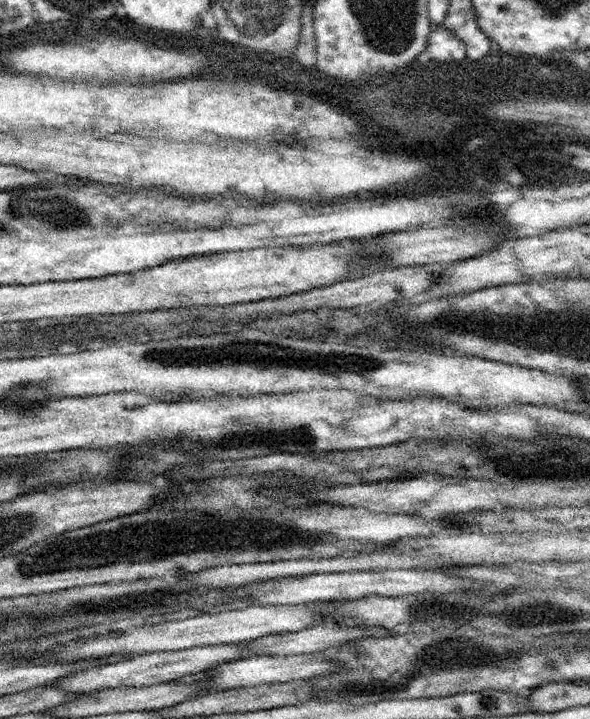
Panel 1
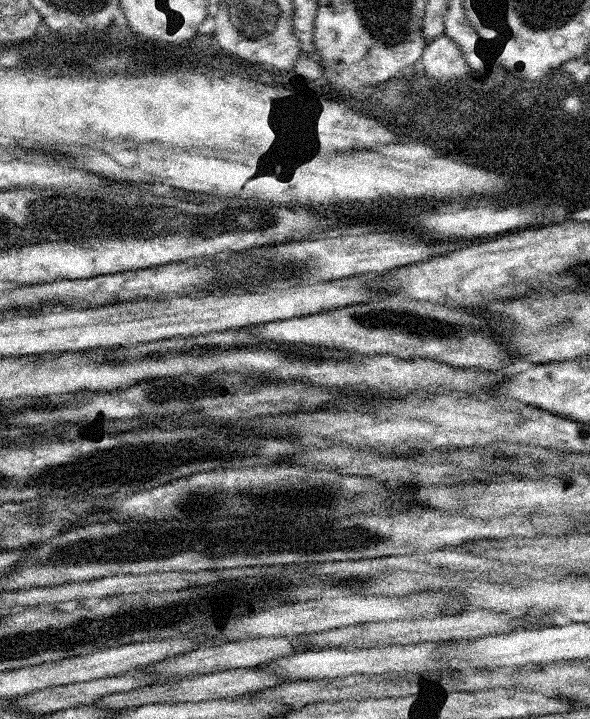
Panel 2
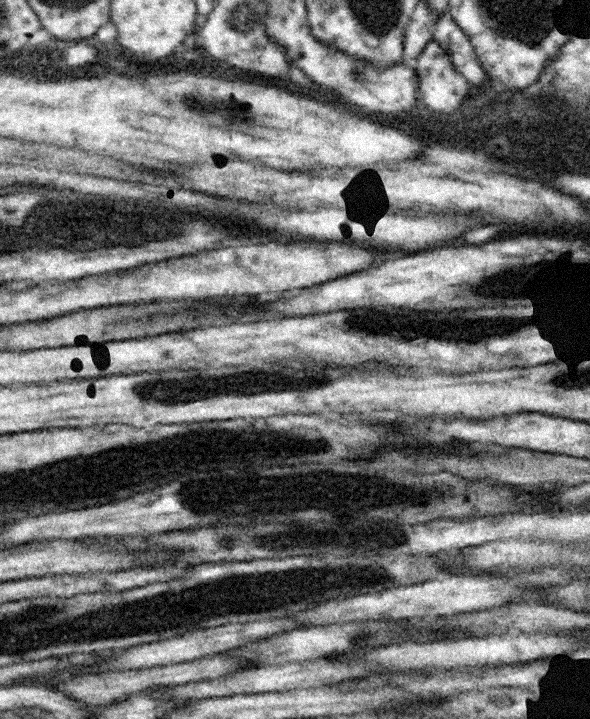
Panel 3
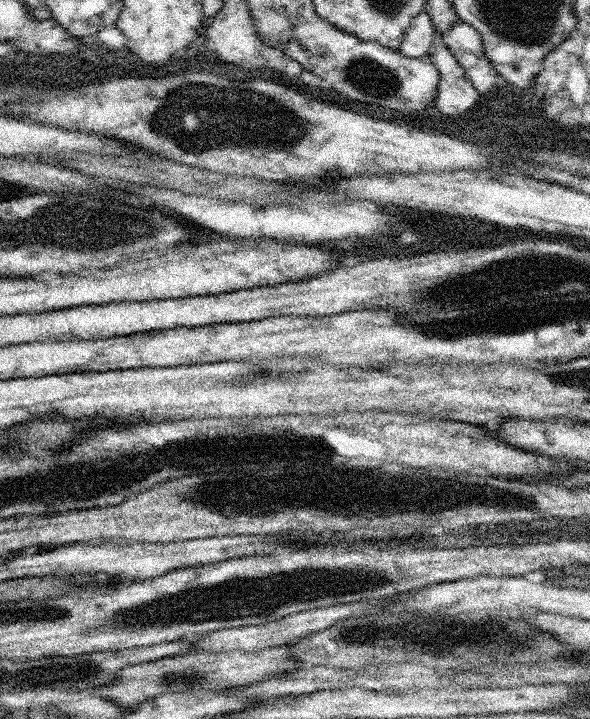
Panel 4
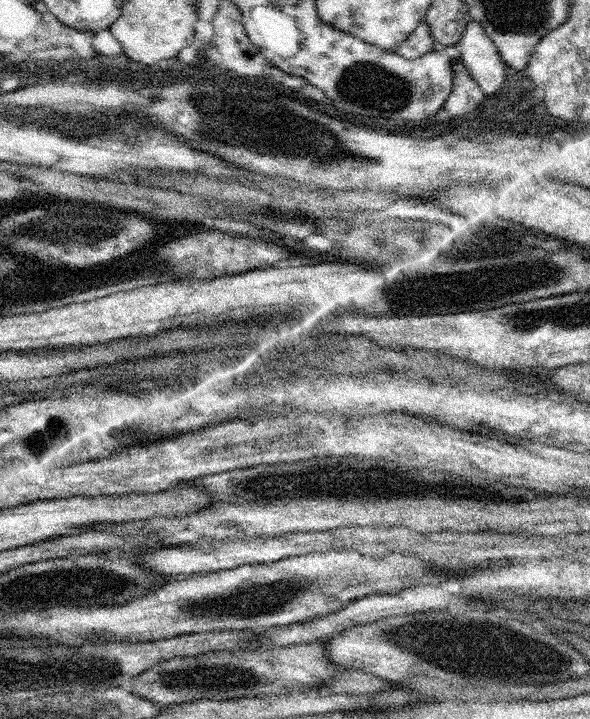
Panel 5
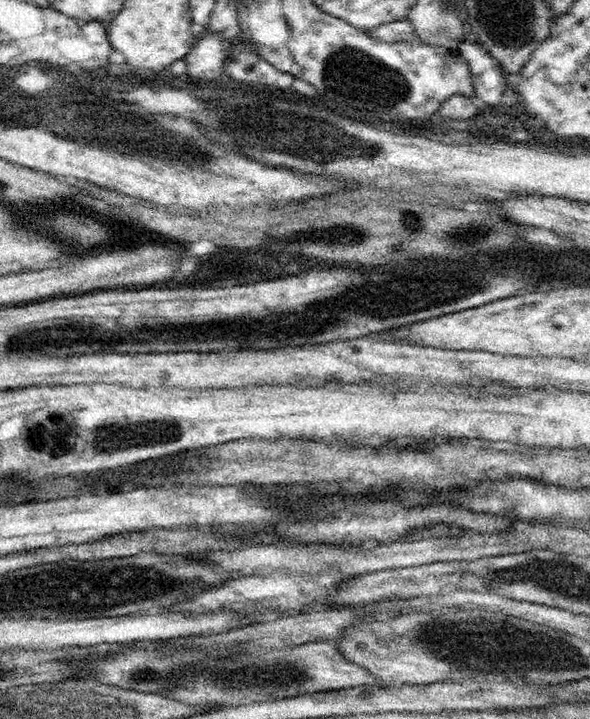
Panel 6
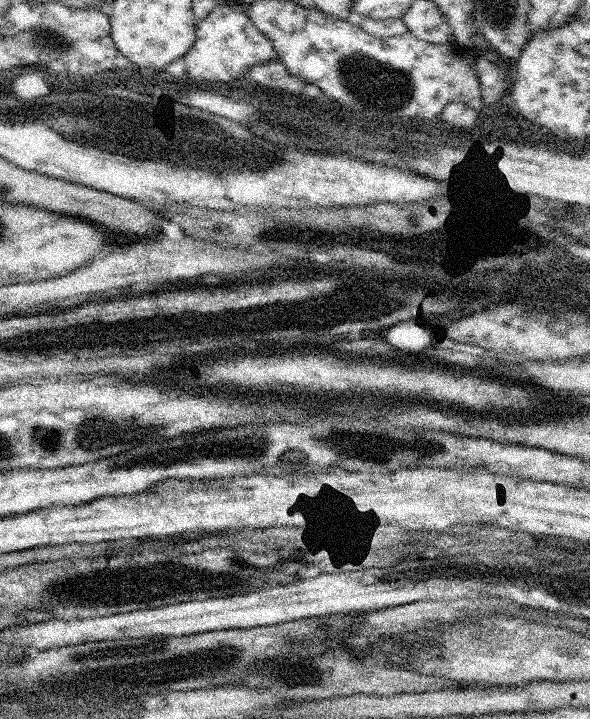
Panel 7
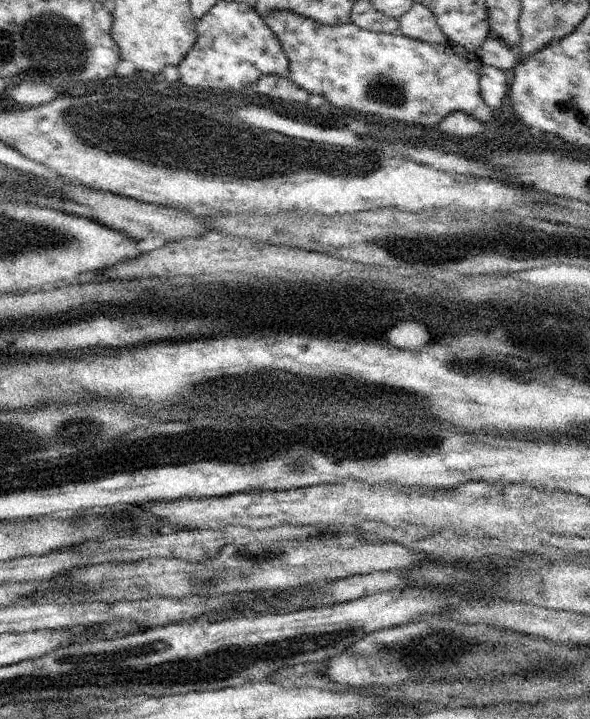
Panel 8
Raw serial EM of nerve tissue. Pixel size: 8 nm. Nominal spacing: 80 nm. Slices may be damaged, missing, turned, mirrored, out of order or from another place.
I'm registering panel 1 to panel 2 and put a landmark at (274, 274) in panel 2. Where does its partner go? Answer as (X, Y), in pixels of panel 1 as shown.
(274, 274)

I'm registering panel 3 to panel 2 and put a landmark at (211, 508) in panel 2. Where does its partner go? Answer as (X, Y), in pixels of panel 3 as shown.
(219, 505)

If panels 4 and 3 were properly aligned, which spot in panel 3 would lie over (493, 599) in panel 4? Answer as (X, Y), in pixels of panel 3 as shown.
(501, 596)

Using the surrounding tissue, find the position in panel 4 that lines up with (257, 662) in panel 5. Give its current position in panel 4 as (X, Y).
(254, 658)

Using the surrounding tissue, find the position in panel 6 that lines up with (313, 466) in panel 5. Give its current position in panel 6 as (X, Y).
(312, 483)

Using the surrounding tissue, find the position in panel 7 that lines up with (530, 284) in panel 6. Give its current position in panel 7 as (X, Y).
(527, 287)

